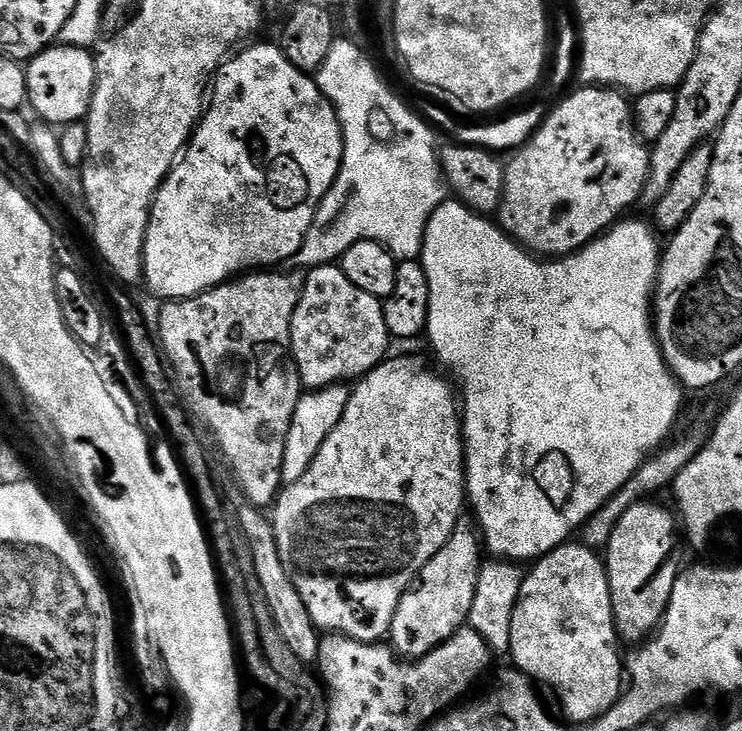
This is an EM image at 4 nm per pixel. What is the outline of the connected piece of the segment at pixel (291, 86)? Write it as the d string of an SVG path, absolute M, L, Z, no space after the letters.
M252 44L249 48L241 47L236 57L224 60L214 76L214 83L210 88L210 103L200 118L200 123L187 148L179 157L178 163L168 173L164 184L158 190L156 200L152 204L152 213L148 215L148 229L144 239L144 275L143 283L148 283L148 292L163 302L173 300L189 300L210 288L217 288L219 284L231 281L237 274L247 273L249 270L268 270L273 266L280 266L283 260L291 261L296 252L304 244L306 234L316 217L316 210L324 200L324 195L332 189L336 175L340 173L340 163L344 157L344 135L340 129L340 119L336 107L322 94L315 79L309 73L298 70L289 62L283 47L275 48L272 44Z

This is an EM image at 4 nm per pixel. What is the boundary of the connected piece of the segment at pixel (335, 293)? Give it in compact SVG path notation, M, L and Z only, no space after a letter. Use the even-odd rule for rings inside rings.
M335 263L321 264L304 276L304 289L300 292L298 306L294 310L290 338L292 361L296 364L301 385L308 390L329 388L348 380L359 381L360 377L384 363L389 355L390 337L382 301L374 298L374 294L366 294L366 290L358 290L358 286L354 286L354 282L350 282L350 278L346 278L346 274Z

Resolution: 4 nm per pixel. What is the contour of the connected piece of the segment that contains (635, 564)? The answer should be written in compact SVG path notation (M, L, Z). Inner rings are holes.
M641 502L630 506L630 510L622 514L618 526L614 526L614 534L606 549L616 634L621 641L629 640L636 645L649 639L659 628L676 577L682 571L682 563L676 557L677 517L671 507L663 508L660 504L652 503L656 502Z

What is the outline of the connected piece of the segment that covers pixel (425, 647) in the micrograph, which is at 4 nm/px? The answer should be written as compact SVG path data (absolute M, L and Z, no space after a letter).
M461 522L456 525L442 550L438 550L438 554L434 554L434 558L422 566L412 587L400 597L398 610L392 619L390 644L401 657L409 661L415 662L427 652L433 652L468 623L470 606L474 606L478 574L482 571L482 537L469 524Z

